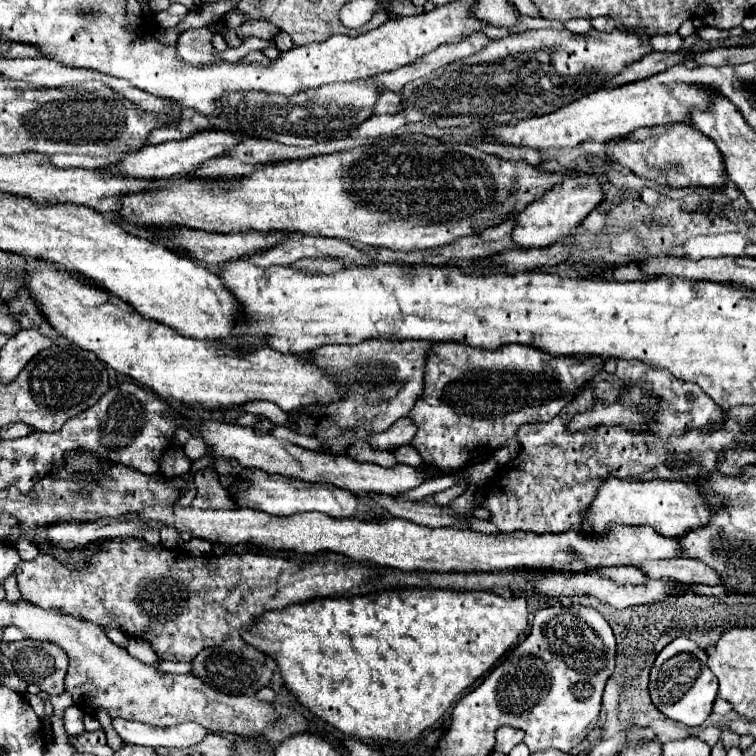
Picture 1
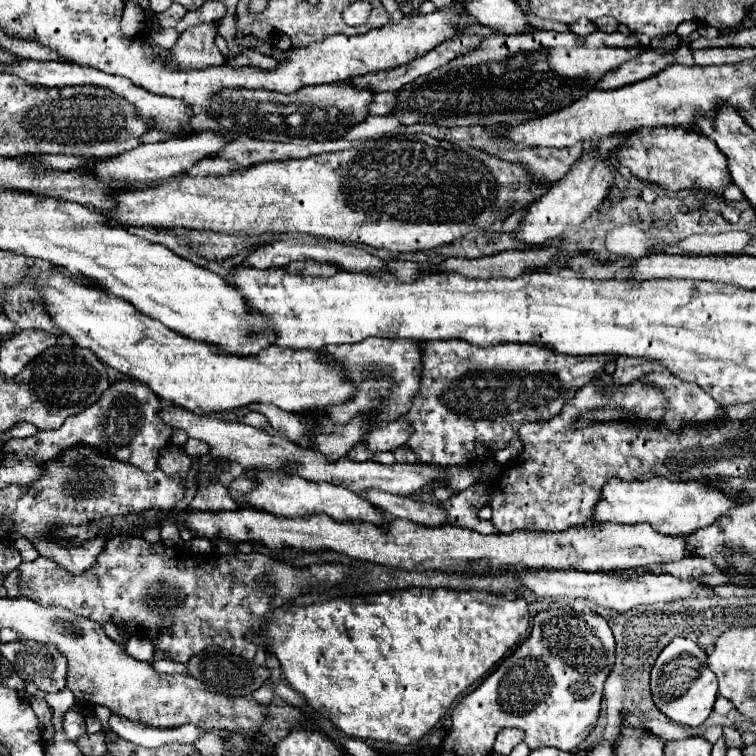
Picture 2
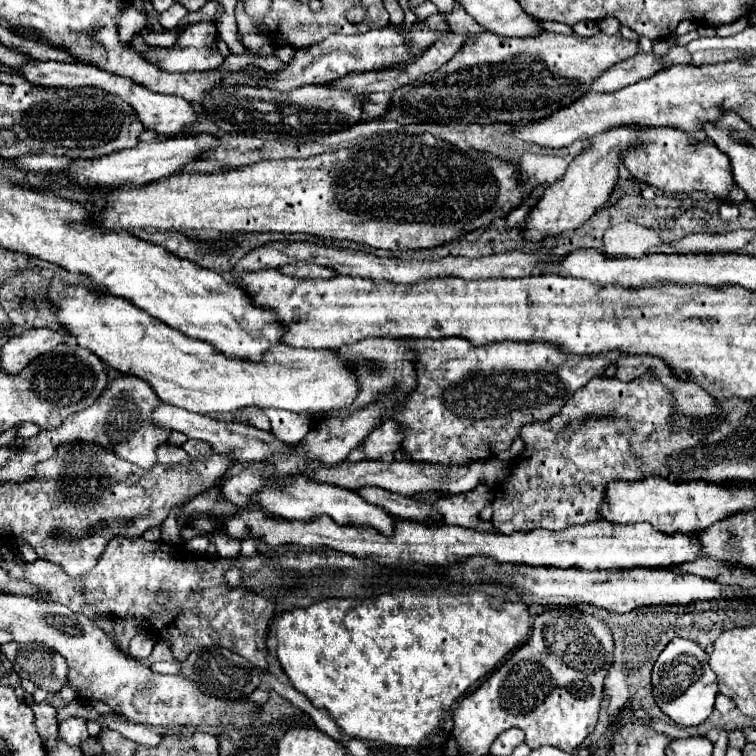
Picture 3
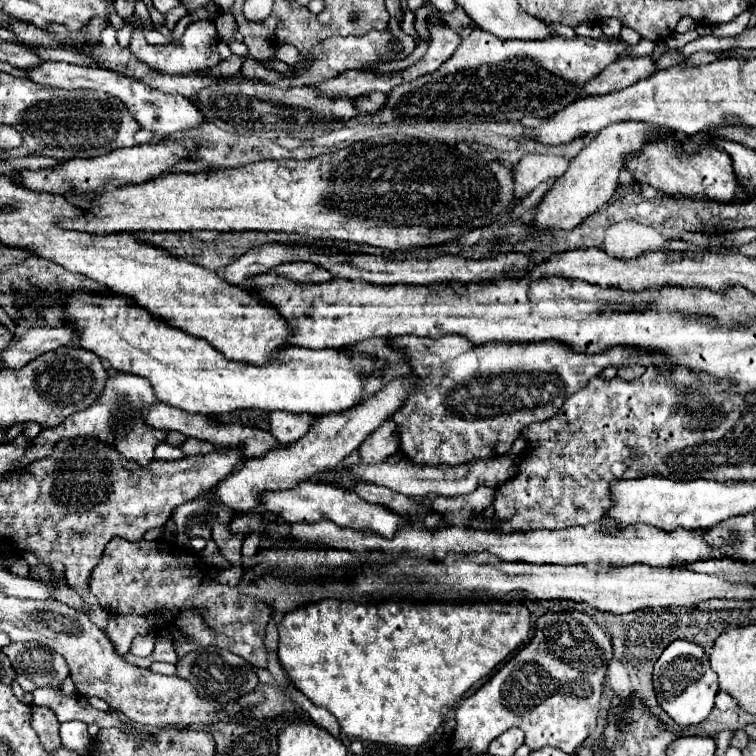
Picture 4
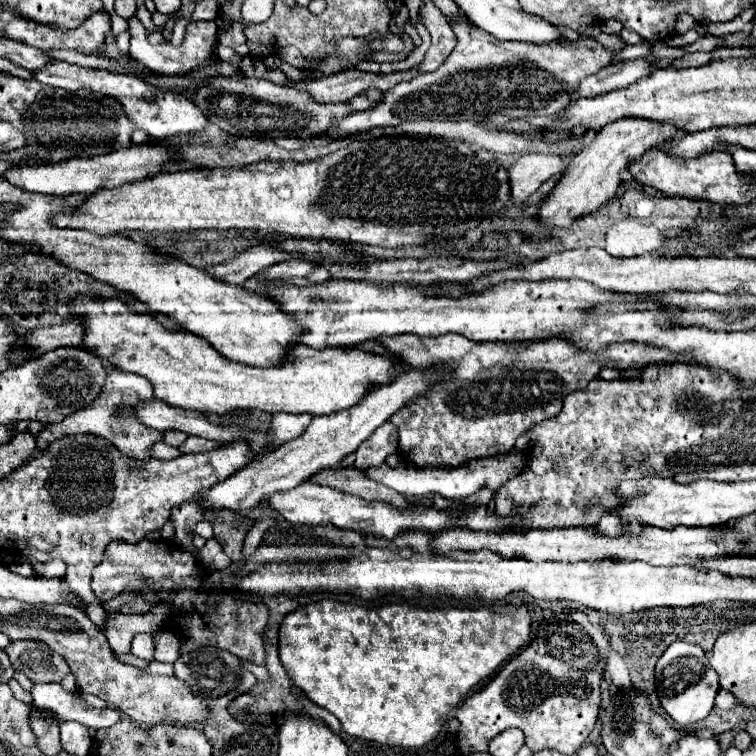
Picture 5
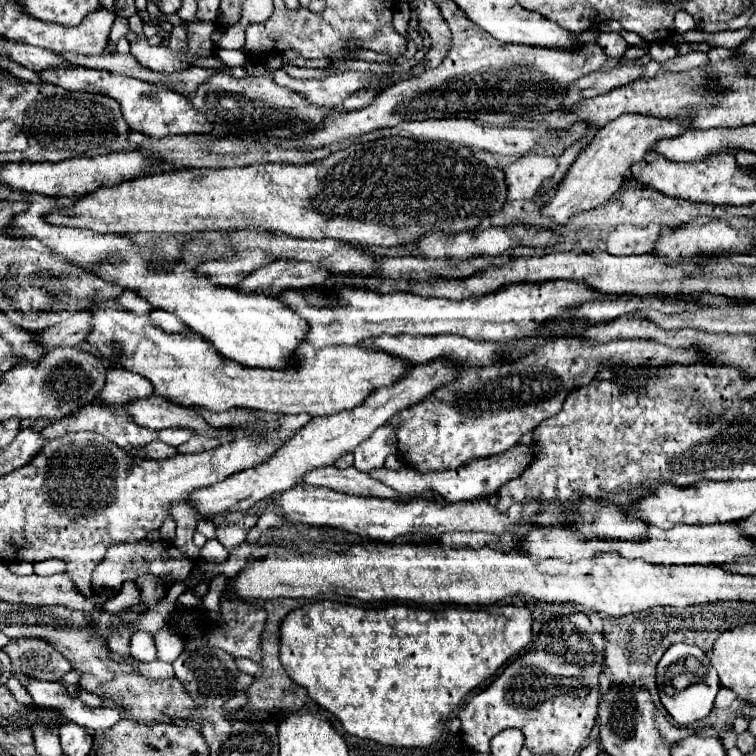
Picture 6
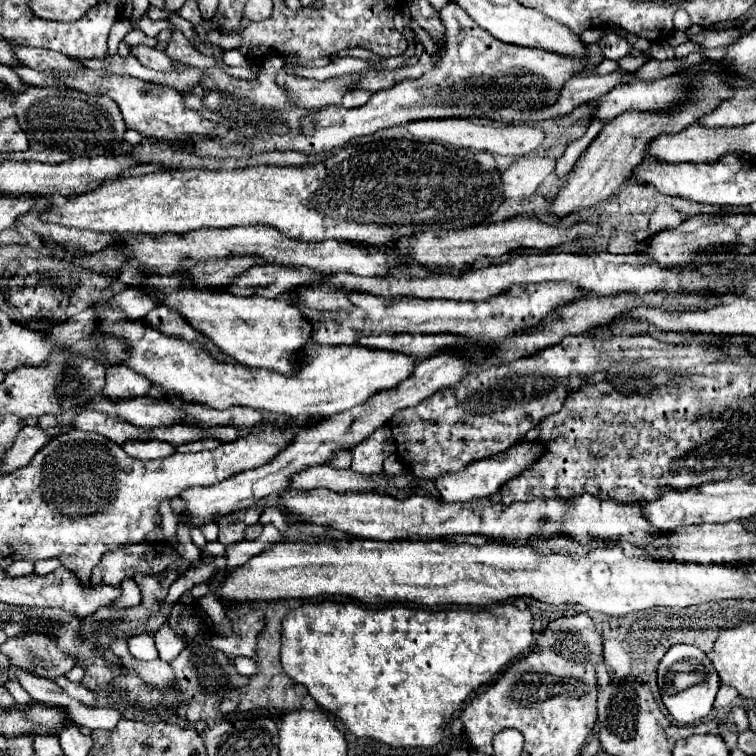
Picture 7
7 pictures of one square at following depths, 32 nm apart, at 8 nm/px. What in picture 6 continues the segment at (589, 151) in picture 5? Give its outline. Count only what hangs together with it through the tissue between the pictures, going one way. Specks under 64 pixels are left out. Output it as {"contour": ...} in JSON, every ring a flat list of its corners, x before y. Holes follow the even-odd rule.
{"contour":[[624,114,608,122,604,128,598,130,594,140,586,146,586,150,580,152,576,162,570,166,568,174,556,190,556,196,544,206,544,214,550,216,556,224,566,224,572,214,596,208,598,204,610,200,626,180,630,168,638,164,660,138,678,136,680,132,684,132,684,128,688,128,688,118,690,116,684,116,680,120,660,120,656,116]]}

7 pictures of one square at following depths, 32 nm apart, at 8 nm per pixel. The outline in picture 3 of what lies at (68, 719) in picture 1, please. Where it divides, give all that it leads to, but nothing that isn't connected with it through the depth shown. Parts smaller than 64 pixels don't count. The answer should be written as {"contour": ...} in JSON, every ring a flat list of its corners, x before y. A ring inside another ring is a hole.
{"contour":[[70,718,70,720,64,720,64,722,60,724,60,738,62,738,68,746,80,748,82,742,86,742,90,736,88,736,88,730,86,730,84,720,80,720,80,718]]}

